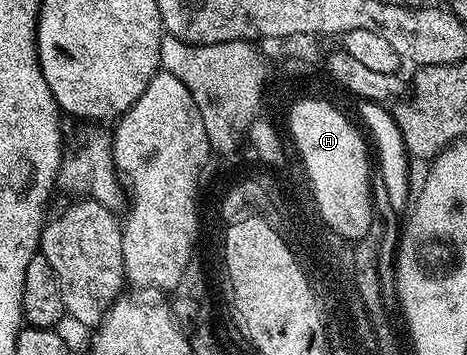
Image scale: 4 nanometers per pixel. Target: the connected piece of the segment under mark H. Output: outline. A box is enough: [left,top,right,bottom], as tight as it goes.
[290,103,373,236]

